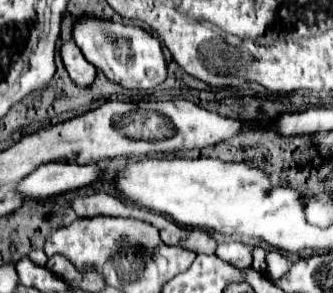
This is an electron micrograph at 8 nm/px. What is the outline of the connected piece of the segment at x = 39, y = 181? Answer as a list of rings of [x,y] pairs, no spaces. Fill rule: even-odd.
[[[47,162],[37,166],[19,186],[19,192],[31,198],[47,198],[71,190],[79,190],[95,184],[103,176],[97,164],[69,164],[69,162]]]

